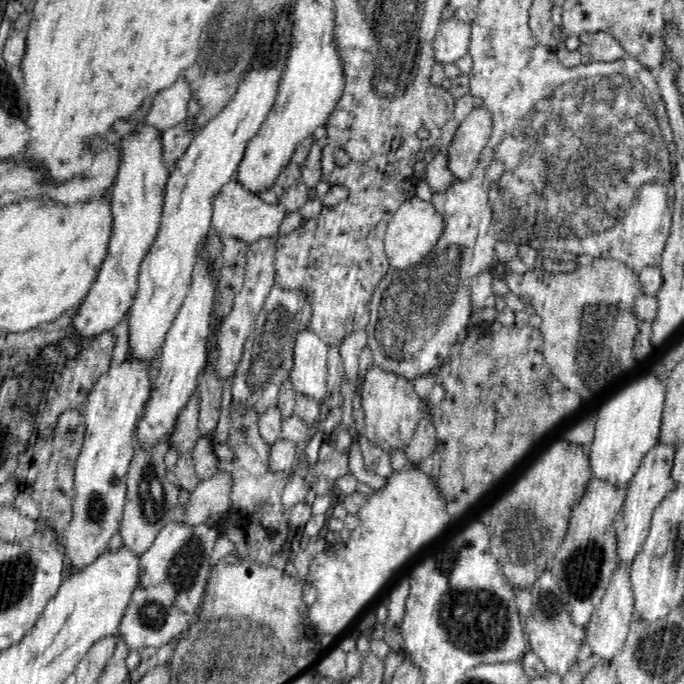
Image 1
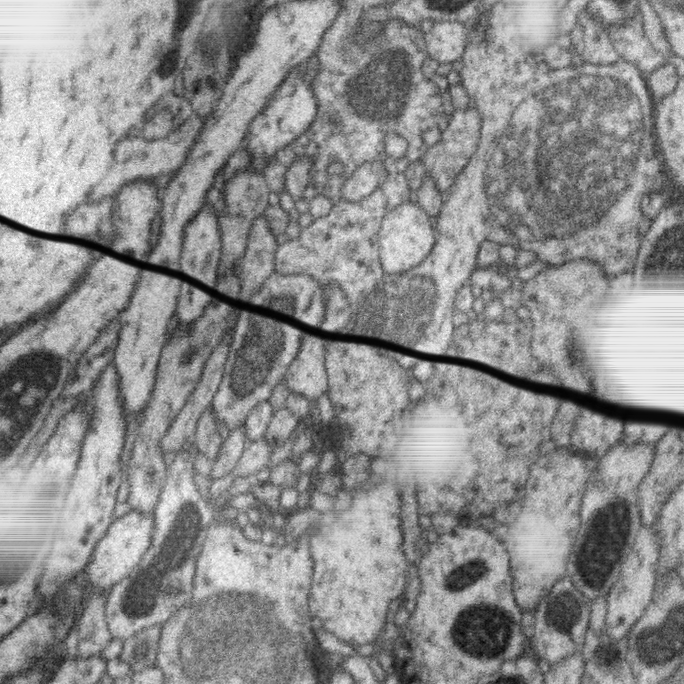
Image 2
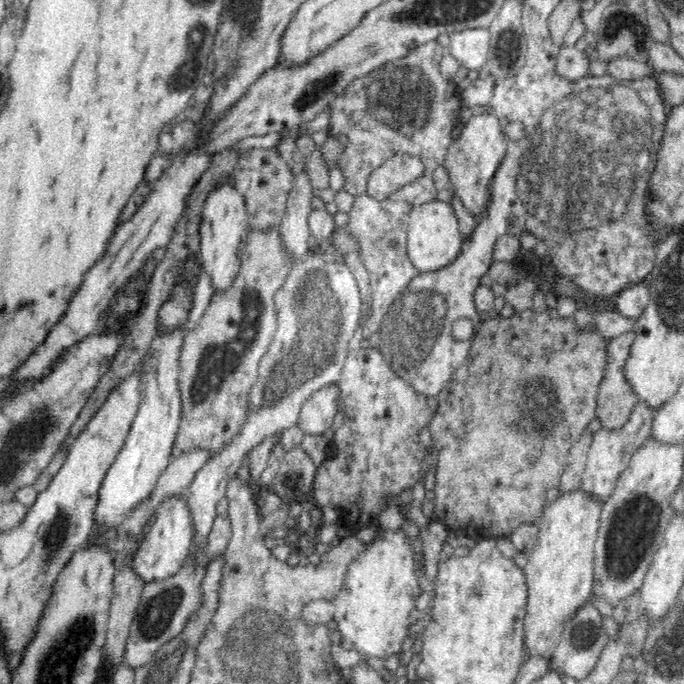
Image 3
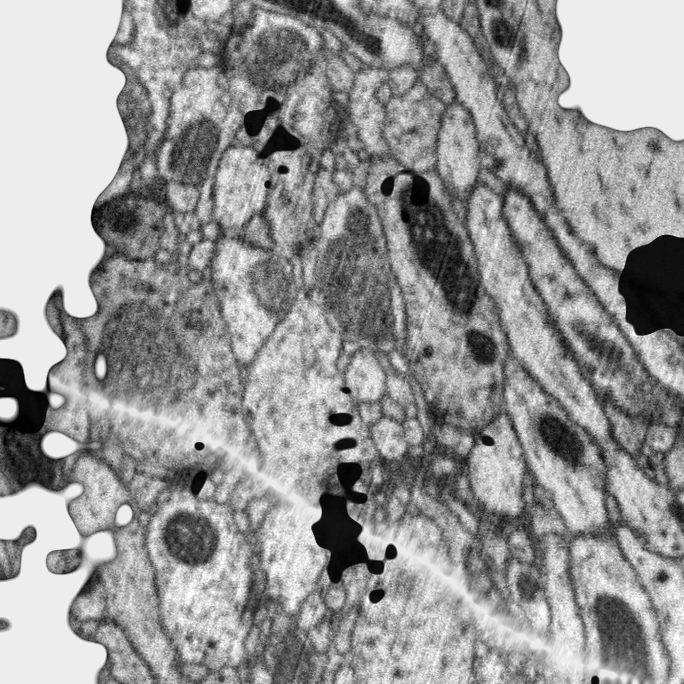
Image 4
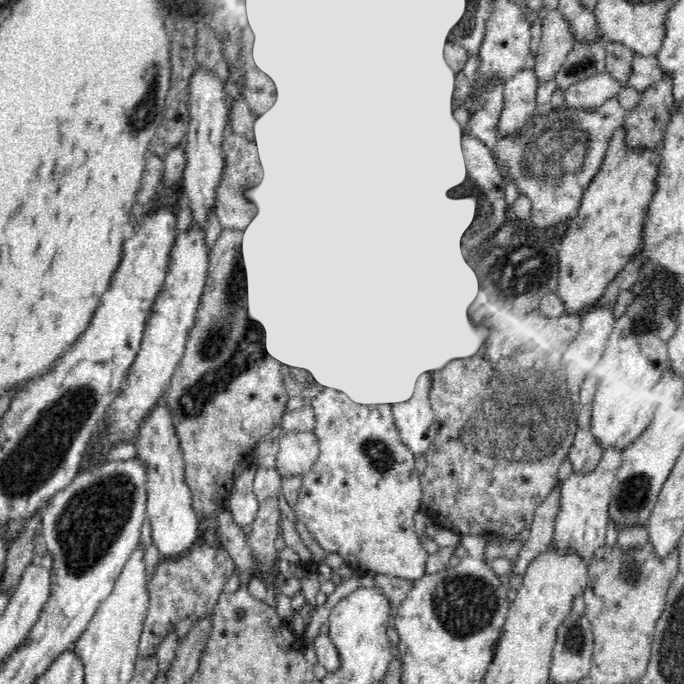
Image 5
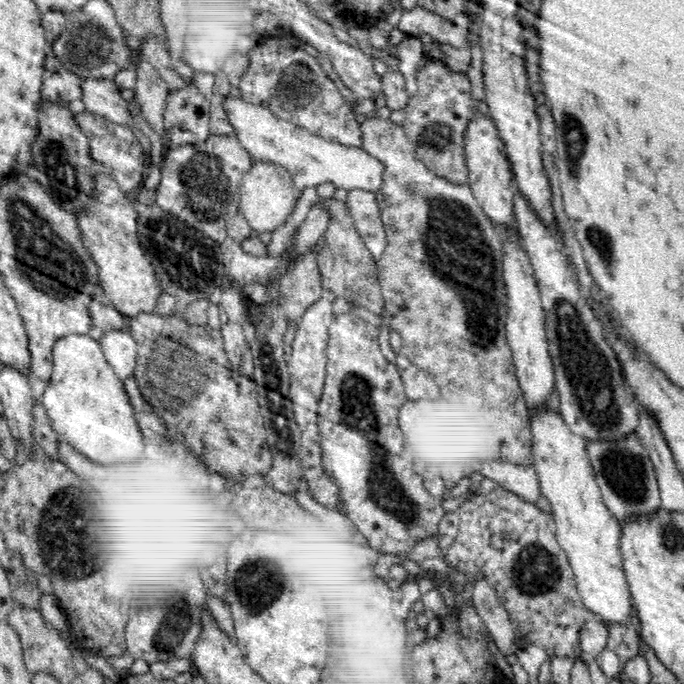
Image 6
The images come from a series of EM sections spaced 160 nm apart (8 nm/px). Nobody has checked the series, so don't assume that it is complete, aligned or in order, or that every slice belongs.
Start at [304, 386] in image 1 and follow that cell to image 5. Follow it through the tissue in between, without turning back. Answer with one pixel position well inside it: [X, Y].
[298, 451]

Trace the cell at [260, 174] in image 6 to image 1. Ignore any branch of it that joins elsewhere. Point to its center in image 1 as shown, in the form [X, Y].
[414, 230]

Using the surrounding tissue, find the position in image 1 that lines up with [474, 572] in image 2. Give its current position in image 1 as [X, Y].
[456, 558]

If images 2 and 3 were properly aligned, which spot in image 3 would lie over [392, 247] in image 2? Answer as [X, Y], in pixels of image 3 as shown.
[418, 246]

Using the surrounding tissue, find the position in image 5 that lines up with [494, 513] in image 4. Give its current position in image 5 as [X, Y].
[176, 579]

